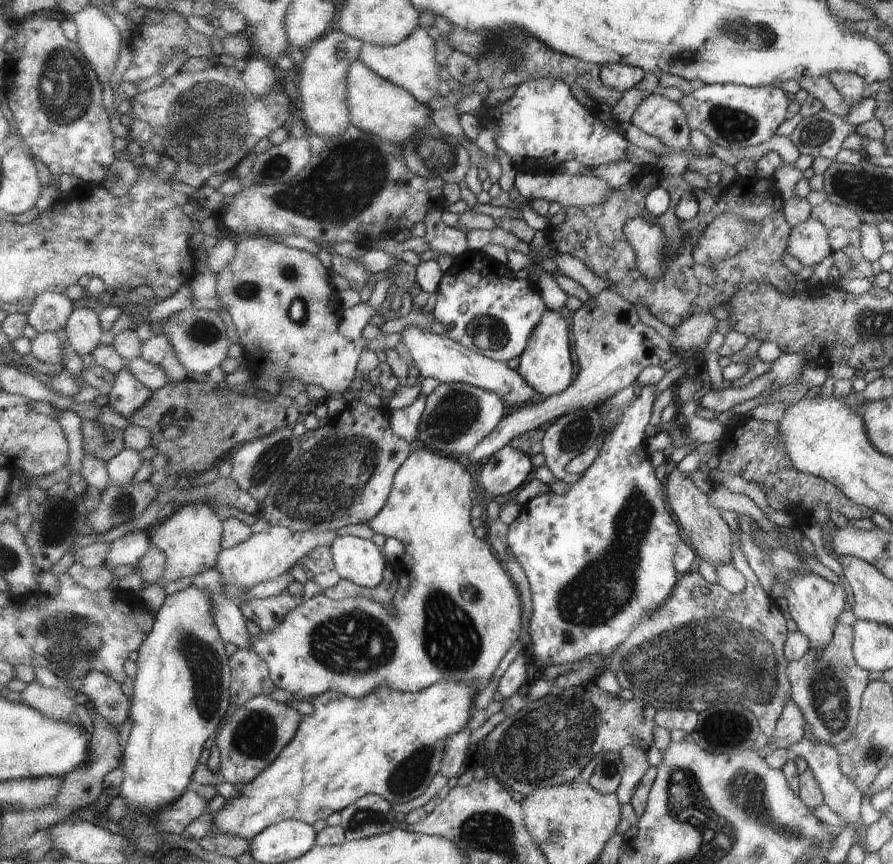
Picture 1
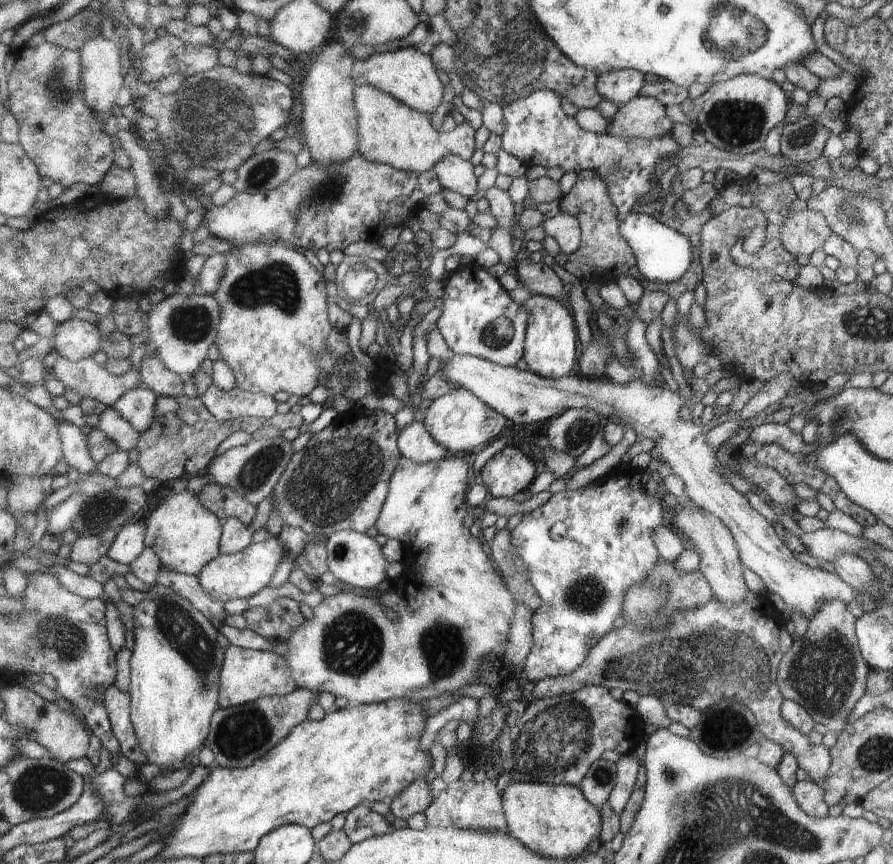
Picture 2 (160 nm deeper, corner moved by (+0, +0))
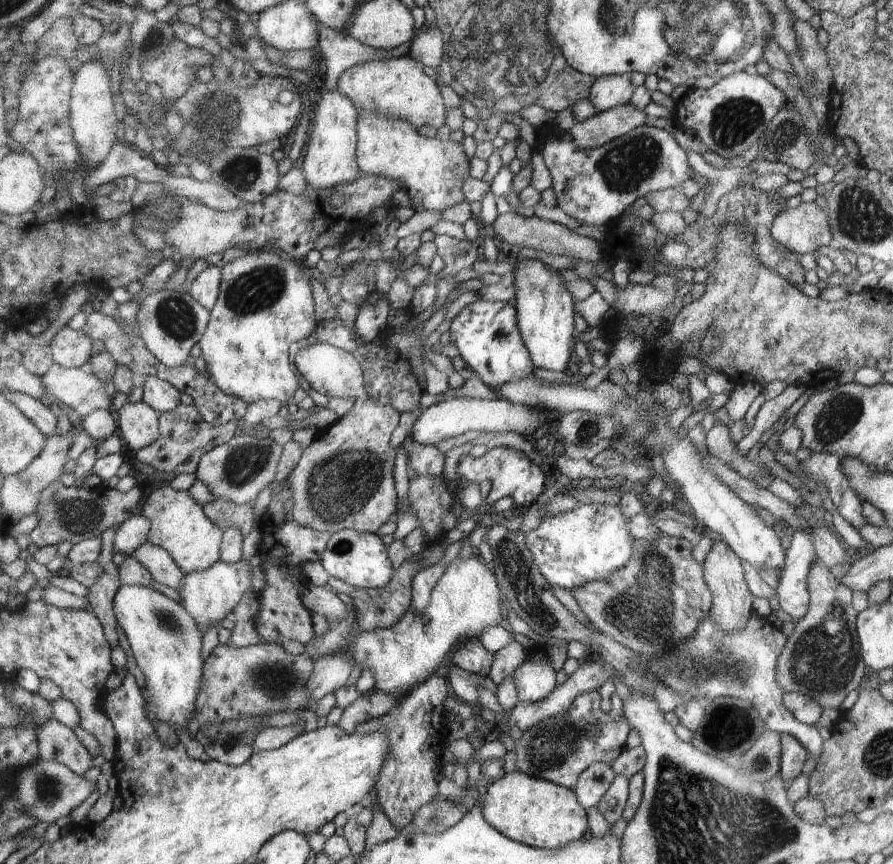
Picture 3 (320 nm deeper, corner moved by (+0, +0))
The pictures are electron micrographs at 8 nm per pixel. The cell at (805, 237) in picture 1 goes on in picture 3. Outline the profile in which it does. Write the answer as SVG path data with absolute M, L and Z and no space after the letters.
M801 203L796 208L786 208L776 215L771 228L776 242L782 243L789 253L801 256L814 253L820 247L833 245L833 236L829 227L829 216L818 204Z

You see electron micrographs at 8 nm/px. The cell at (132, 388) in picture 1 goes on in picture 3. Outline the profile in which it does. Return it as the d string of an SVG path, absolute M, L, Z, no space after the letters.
M144 401L126 404L119 411L118 434L132 450L149 447L159 436L160 412L149 407Z

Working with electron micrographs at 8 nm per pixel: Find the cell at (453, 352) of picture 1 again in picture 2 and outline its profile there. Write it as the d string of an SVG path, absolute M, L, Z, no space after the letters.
M454 353L452 358L441 362L443 375L482 399L496 412L503 414L512 424L536 424L566 413L568 409L586 409L599 414L604 421L615 421L630 426L639 439L649 438L656 450L661 450L661 462L672 467L684 481L684 497L710 514L718 517L735 535L746 569L757 574L770 593L778 595L791 612L798 611L809 621L825 600L840 599L847 604L855 600L859 592L844 582L835 572L813 569L802 563L786 543L778 537L774 525L750 507L746 495L734 489L727 479L716 472L717 456L706 443L706 434L715 425L705 426L685 421L678 415L685 400L678 392L667 387L647 387L640 378L623 385L607 377L568 375L559 379L544 378L532 371L503 367L472 355Z

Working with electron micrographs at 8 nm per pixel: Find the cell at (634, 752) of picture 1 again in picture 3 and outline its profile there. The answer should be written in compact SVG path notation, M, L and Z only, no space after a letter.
M615 775L615 780L612 781L610 788L598 801L598 810L610 825L623 818L627 801L630 800L629 788L629 779L622 775Z

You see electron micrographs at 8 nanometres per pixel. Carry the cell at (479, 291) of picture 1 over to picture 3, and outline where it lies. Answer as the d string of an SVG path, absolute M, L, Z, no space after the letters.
M479 296L476 302L462 308L450 326L451 340L460 356L490 389L500 389L508 381L530 377L536 368L518 324L515 306L508 301L492 301Z

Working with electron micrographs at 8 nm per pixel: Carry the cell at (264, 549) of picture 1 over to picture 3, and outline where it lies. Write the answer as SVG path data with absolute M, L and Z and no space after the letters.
M240 560L234 564L216 562L210 569L185 573L183 583L177 588L182 606L193 617L198 630L204 634L212 624L220 626L224 616L230 616L232 608L240 602L242 594L251 591L249 561Z

